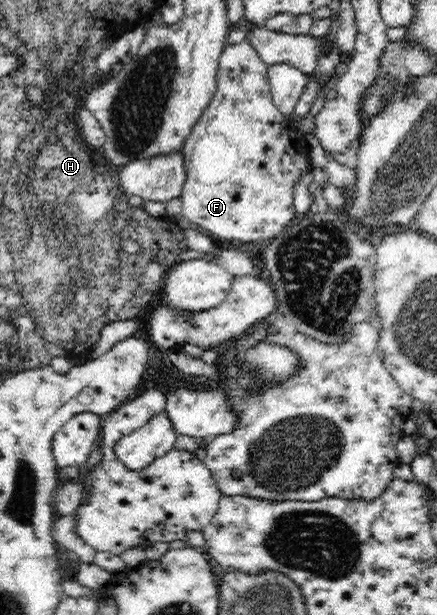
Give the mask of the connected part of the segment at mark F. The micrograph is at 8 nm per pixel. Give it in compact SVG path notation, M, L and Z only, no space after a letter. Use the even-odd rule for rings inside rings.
M244 39L240 43L227 44L222 50L219 57L219 66L217 71L217 91L210 103L206 105L206 109L202 111L202 115L196 119L196 125L190 132L190 135L185 139L183 145L183 156L185 159L185 166L187 171L186 181L182 186L182 193L179 198L182 200L182 213L184 217L196 223L196 225L206 229L215 237L215 239L222 239L223 241L268 241L272 237L276 237L286 225L292 223L292 219L296 217L296 210L292 203L292 193L294 193L294 183L298 183L298 179L308 172L310 164L308 164L308 142L306 137L296 128L292 117L285 116L274 105L270 87L268 83L269 65L266 65L256 48L250 43L249 39Z

